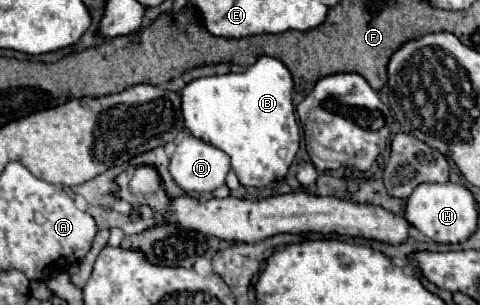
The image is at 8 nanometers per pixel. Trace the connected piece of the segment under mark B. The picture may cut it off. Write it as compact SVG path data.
M259 56L245 72L189 82L181 90L185 128L193 136L227 152L231 168L243 186L263 188L285 178L299 150L301 130L291 94L293 78L287 66L273 56Z

